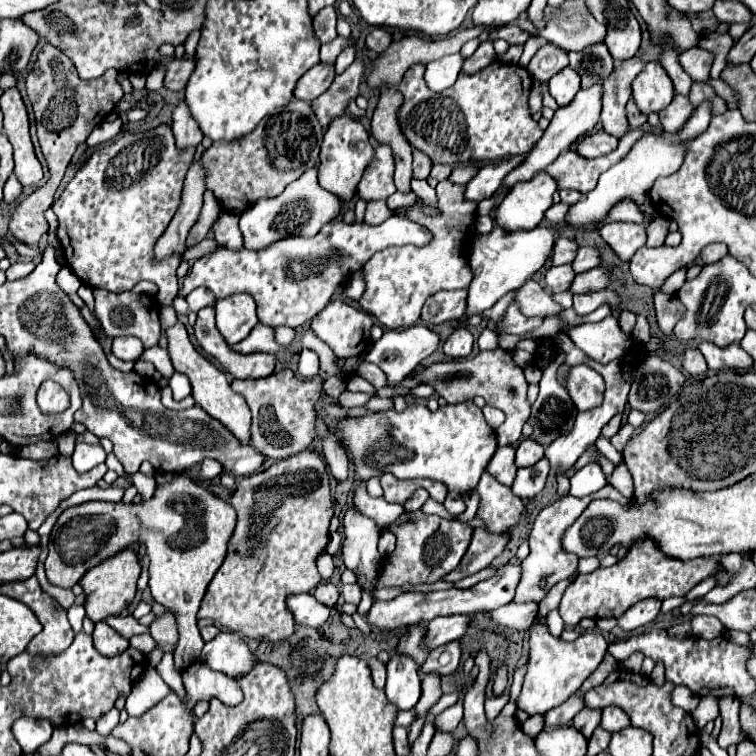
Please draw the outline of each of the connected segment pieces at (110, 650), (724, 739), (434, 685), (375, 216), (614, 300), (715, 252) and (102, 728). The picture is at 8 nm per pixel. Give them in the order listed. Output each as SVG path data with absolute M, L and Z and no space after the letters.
M98 622L94 626L92 640L94 640L94 648L102 656L106 656L106 658L118 656L118 654L122 654L130 646L130 642L126 638L122 638L116 630L112 630L106 622Z
M726 696L719 699L719 710L722 717L722 727L718 736L720 747L727 749L735 743L733 738L741 736L741 725L739 721L740 702L734 696Z
M424 674L422 676L422 696L418 700L418 704L414 706L416 710L416 720L410 724L408 728L408 742L414 744L414 740L418 738L422 726L426 724L426 720L430 718L428 716L428 710L440 700L442 696L442 688L440 688L440 674Z
M369 202L366 207L364 221L367 224L382 224L386 218L390 218L390 210L386 202Z
M600 290L600 292L590 292L590 294L574 294L574 310L578 316L586 316L594 312L600 304L608 302L612 310L620 306L620 298L612 290Z
M710 244L702 250L700 258L702 258L704 264L714 264L714 262L722 260L726 254L728 254L728 248L724 244Z
M112 708L106 716L102 716L102 718L96 722L96 732L98 732L100 736L110 736L112 728L118 724L118 716L120 716L120 712L118 712L116 708Z

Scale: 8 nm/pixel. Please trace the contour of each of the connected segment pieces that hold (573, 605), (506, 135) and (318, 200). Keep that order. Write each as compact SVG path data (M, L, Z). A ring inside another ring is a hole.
M642 538L636 540L628 548L628 554L622 560L618 560L614 566L598 568L592 574L578 574L578 578L566 588L558 612L566 626L576 626L582 618L618 618L632 604L644 598L666 600L670 596L684 596L698 582L710 576L716 578L718 586L726 586L732 580L732 574L720 568L714 556L680 560L680 558L666 556L654 540Z
M492 62L484 70L476 74L460 74L456 84L446 88L444 92L432 92L424 82L424 64L410 66L398 86L398 92L404 96L402 106L398 108L398 124L404 138L412 148L424 152L432 164L486 164L512 156L526 154L534 142L542 136L542 128L532 120L528 106L528 92L532 86L532 76L526 68L516 64Z
M310 168L298 180L288 184L280 196L254 202L254 206L250 206L250 210L240 216L240 230L248 250L262 250L274 242L294 236L312 238L324 224L334 222L338 216L340 200L318 184L318 168Z

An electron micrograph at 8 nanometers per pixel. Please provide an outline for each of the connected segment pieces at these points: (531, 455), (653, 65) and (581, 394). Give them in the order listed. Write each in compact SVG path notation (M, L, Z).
M522 440L516 448L516 466L518 468L528 468L534 466L534 462L538 462L544 456L544 448L538 446L534 440Z
M648 62L634 78L632 98L644 114L662 112L672 102L674 88L660 62Z
M586 364L574 366L568 374L566 382L568 394L580 412L594 410L602 404L604 398L604 382L602 376Z

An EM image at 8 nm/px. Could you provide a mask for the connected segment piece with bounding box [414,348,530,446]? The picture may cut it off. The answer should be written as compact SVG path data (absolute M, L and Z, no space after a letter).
M492 350L492 352L480 352L476 358L464 358L464 360L448 360L448 362L436 362L430 366L420 366L420 370L414 374L414 380L422 384L430 384L438 396L446 398L448 404L458 404L472 400L474 396L482 396L488 406L494 406L506 414L506 420L496 428L498 446L512 446L518 442L522 426L526 424L530 416L530 402L526 398L528 382L524 378L524 372L520 366L514 364L512 354L508 350Z

